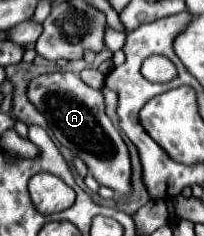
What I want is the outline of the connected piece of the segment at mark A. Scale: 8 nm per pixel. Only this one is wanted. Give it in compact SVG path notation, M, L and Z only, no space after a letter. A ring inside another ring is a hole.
M62 71L32 79L28 97L48 119L48 125L52 127L58 141L62 145L68 145L68 149L88 165L88 171L100 185L110 187L120 195L128 195L132 191L130 153L120 131L104 111L104 95L100 89L88 87L76 73Z

